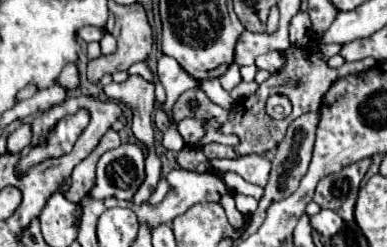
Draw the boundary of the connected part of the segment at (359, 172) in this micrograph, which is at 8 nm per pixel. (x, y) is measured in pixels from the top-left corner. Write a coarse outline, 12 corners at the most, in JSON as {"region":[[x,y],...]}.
{"region":[[371,159],[319,181],[313,201],[351,221]]}

